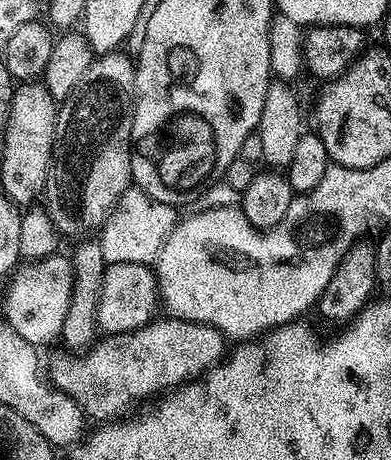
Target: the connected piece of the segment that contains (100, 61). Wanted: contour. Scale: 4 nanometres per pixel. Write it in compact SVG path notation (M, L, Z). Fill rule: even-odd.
M124 51L98 55L87 66L87 74L79 86L57 109L57 125L53 139L53 165L49 168L43 207L51 222L57 227L58 237L79 236L89 238L100 233L105 220L121 196L133 184L131 154L133 153L133 105L137 95L137 69L134 61Z

